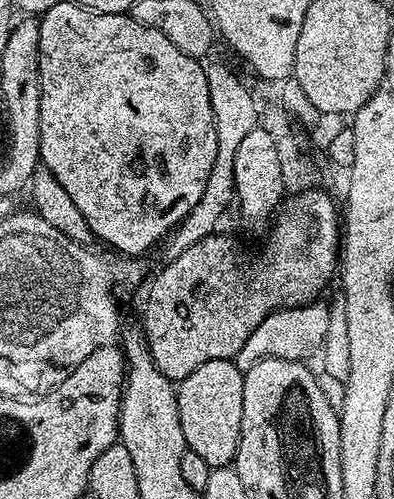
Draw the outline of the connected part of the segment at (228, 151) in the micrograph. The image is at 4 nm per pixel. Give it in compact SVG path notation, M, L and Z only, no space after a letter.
M219 62L206 63L207 83L209 84L209 100L213 104L213 120L217 128L217 160L213 164L213 172L209 172L209 180L205 180L205 192L201 192L201 200L185 216L182 222L175 227L173 233L166 239L162 247L164 259L170 260L181 256L185 248L193 248L197 240L205 240L205 236L216 233L219 221L227 210L227 205L232 205L235 198L235 157L237 148L241 148L241 140L249 136L257 128L255 122L259 118L259 110L255 107L255 98L251 90L230 70Z

